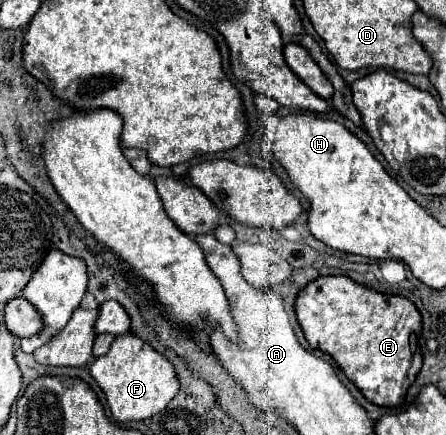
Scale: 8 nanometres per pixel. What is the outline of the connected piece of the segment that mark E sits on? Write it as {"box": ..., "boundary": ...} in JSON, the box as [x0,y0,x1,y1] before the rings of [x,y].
{"box":[297,275,423,407],"boundary":[[[345,275],[337,277],[319,277],[311,281],[297,297],[297,319],[305,333],[305,339],[311,347],[321,349],[323,353],[331,355],[339,369],[347,375],[349,381],[357,385],[357,389],[375,405],[397,407],[405,401],[409,387],[415,383],[423,357],[419,351],[411,351],[409,337],[415,331],[421,331],[421,315],[417,307],[401,295],[383,295],[373,289],[367,289]]]}

